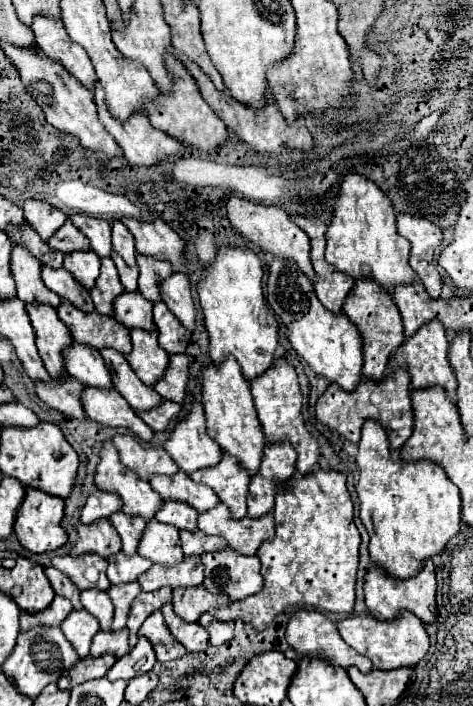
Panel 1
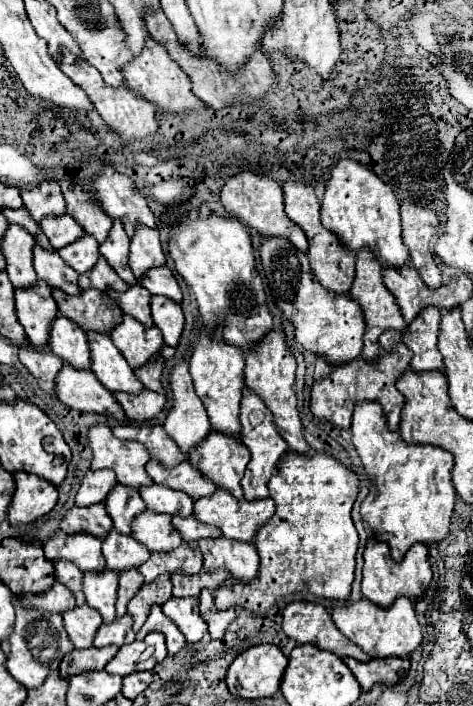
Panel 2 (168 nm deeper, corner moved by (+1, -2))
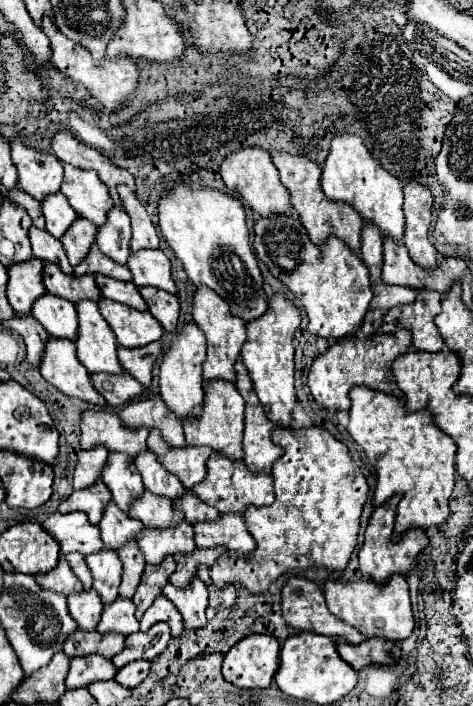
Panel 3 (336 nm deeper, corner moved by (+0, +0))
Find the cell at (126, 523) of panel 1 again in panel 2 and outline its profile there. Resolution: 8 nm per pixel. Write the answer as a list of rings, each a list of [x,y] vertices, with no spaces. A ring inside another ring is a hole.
[[[116,487],[112,495],[108,495],[106,511],[114,521],[114,529],[122,535],[132,535],[132,521],[144,511],[144,501],[138,491],[128,491],[128,487]]]

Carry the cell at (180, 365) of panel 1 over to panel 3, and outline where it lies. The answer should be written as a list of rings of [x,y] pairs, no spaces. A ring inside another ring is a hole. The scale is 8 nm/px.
[[[157,341],[149,343],[145,347],[135,347],[135,349],[117,345],[117,359],[119,359],[121,367],[129,375],[133,375],[143,387],[151,385],[151,369],[153,369],[157,355],[161,355],[161,347]]]

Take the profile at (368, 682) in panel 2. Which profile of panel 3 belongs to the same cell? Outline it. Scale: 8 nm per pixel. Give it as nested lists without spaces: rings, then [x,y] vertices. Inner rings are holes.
[[[371,637],[359,645],[349,645],[345,639],[337,639],[337,651],[341,659],[357,671],[367,665],[393,665],[401,657],[399,643],[383,637]]]

